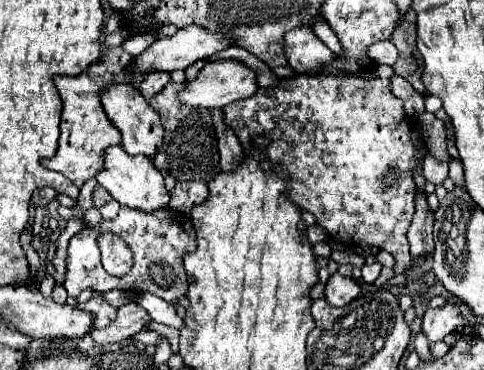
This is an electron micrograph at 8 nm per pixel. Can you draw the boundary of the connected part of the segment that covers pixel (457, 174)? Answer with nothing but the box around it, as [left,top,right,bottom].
[449,160,465,186]

